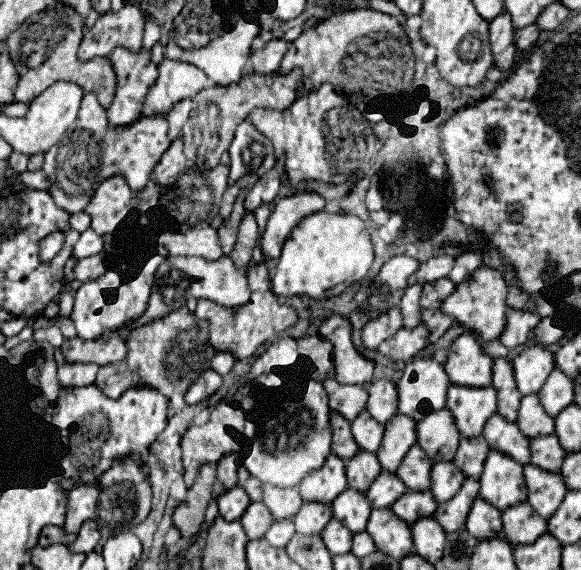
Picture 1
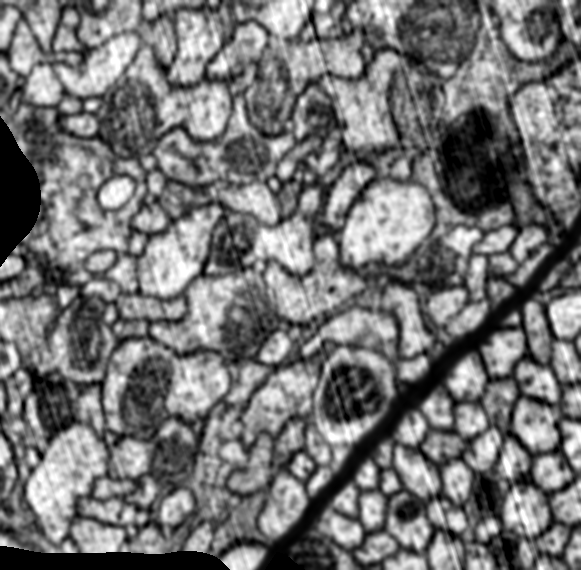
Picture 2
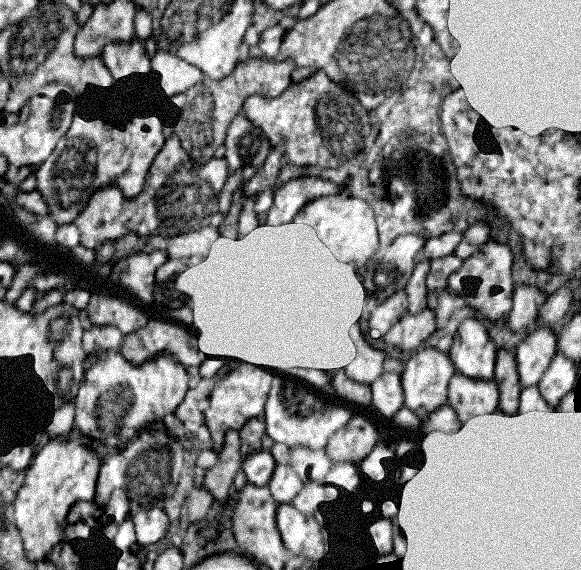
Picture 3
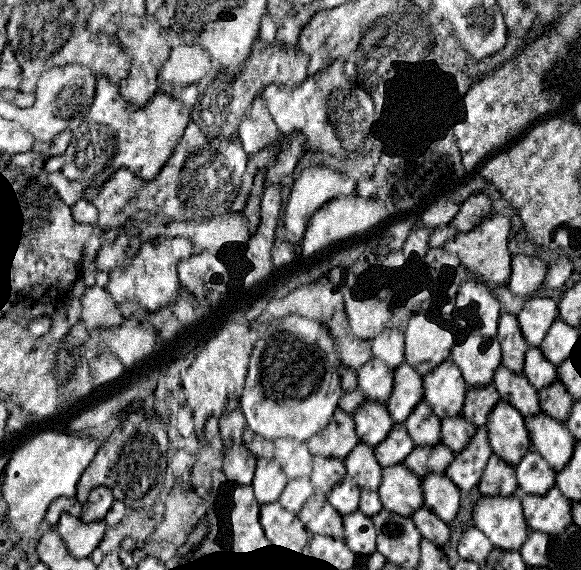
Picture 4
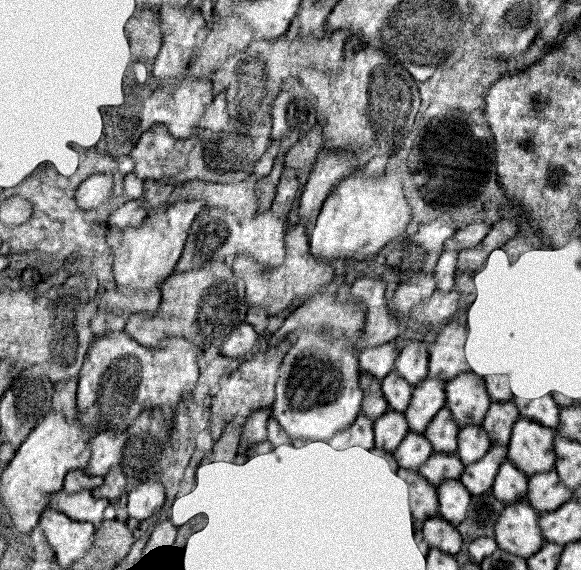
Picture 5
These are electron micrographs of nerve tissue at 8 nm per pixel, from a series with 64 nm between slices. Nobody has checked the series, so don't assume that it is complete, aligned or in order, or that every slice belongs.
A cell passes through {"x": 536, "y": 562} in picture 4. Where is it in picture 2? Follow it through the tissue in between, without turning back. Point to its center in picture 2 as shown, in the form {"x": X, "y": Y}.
{"x": 553, "y": 543}

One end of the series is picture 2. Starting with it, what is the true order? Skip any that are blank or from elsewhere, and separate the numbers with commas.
2, 5, 1, 3, 4

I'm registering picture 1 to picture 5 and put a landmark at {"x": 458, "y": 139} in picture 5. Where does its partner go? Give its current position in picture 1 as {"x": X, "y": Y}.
{"x": 415, "y": 178}

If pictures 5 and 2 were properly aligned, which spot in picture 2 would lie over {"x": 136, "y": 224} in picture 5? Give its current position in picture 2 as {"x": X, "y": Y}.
{"x": 159, "y": 225}

